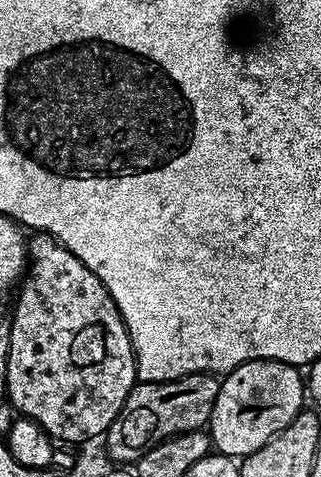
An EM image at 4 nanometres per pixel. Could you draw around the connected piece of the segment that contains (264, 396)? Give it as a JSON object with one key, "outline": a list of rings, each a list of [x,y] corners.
{"outline":[[[246,361],[241,363],[219,382],[217,403],[213,403],[209,422],[214,452],[236,459],[253,455],[253,451],[265,447],[265,443],[269,443],[269,439],[273,439],[281,431],[285,431],[285,427],[289,427],[289,423],[293,423],[293,419],[298,413],[304,412],[303,397],[305,401],[305,377],[296,366],[287,365],[283,361]]]}

